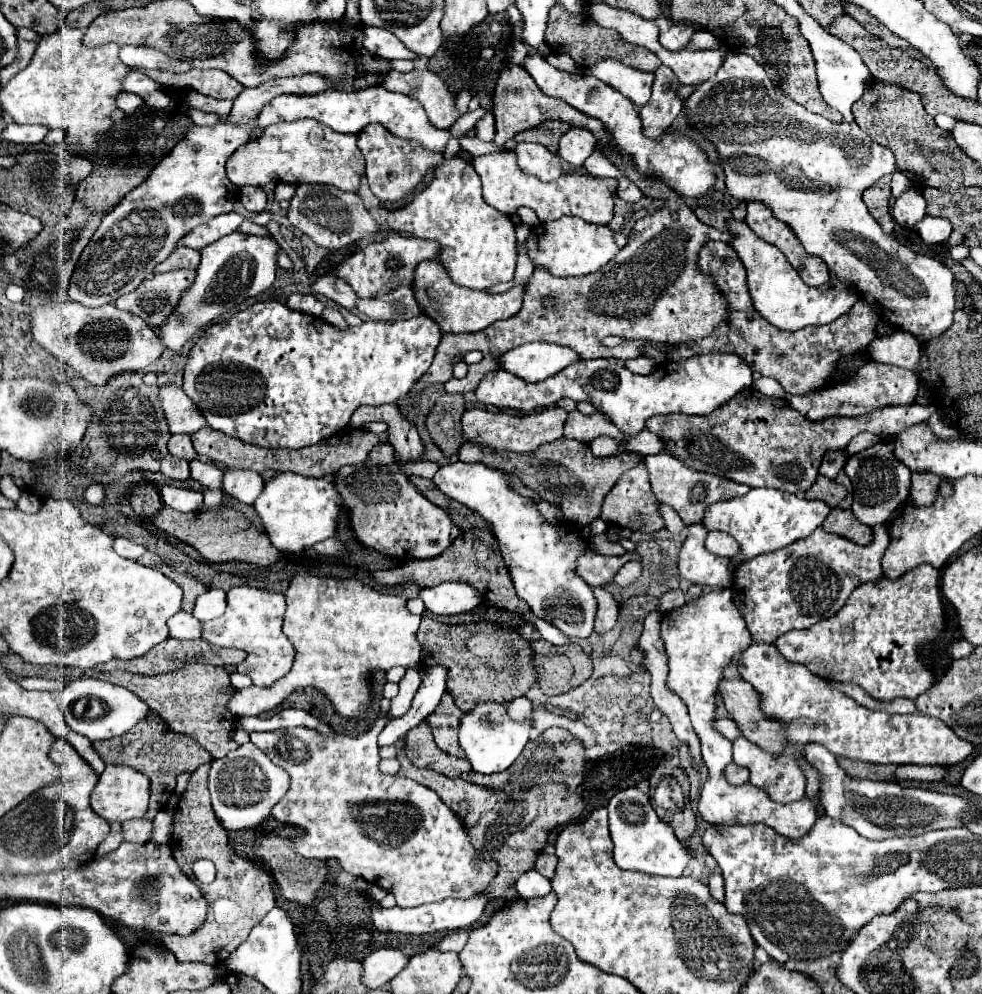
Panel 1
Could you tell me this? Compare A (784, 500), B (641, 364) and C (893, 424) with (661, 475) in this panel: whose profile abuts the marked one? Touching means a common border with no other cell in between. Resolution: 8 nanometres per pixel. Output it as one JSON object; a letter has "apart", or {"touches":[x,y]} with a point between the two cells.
{"A":{"touches":[721,500]},"B":"apart","C":{"touches":[705,472]}}

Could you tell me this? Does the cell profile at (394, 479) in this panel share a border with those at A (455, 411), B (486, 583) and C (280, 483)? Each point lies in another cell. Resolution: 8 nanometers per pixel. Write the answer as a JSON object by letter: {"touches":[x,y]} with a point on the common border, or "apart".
{"A":"apart","B":{"touches":[435,556]},"C":{"touches":[337,492]}}

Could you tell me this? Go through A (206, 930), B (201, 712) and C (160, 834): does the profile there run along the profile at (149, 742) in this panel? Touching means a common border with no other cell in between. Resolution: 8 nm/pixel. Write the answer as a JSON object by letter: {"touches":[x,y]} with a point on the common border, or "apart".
{"A":{"touches":[198,767]},"B":{"touches":[184,734]},"C":{"touches":[158,811]}}

